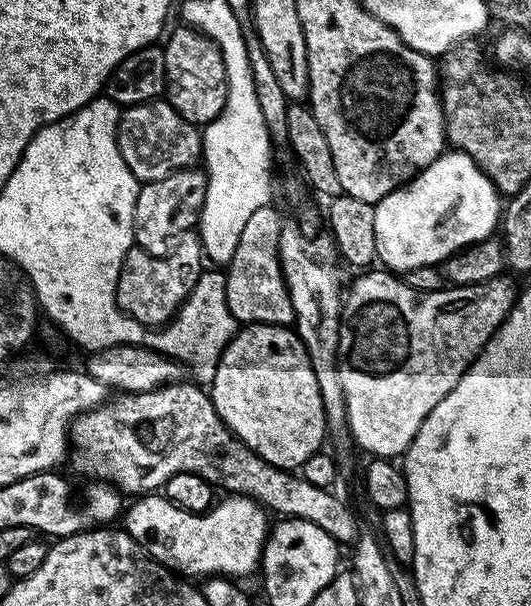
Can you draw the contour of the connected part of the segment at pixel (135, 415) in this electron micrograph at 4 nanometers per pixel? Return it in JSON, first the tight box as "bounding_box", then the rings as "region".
{"bounding_box":[70,381,358,545],"region":[[[192,381],[171,383],[137,395],[120,393],[105,399],[100,406],[84,411],[78,418],[73,419],[70,428],[70,447],[70,463],[72,459],[73,469],[80,474],[77,476],[111,483],[117,491],[128,497],[139,497],[155,492],[163,488],[165,481],[174,473],[189,471],[200,475],[207,483],[217,488],[225,487],[228,490],[225,492],[232,495],[246,495],[249,499],[255,499],[269,512],[277,511],[277,516],[310,521],[326,529],[326,533],[330,533],[330,537],[334,537],[337,544],[352,545],[358,538],[356,517],[351,509],[335,495],[335,490],[310,485],[310,481],[306,481],[299,474],[259,459],[220,420],[212,404],[211,394],[203,386]]]}

